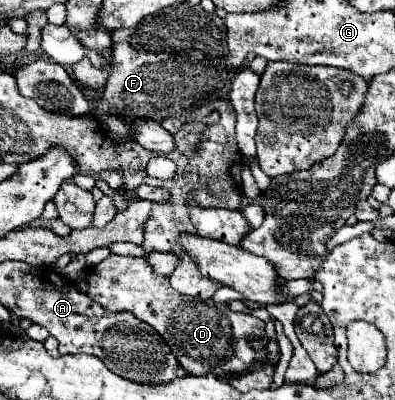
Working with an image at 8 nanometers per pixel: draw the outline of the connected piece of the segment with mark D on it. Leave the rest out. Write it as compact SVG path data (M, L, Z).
M110 254L106 260L86 270L86 282L90 286L88 296L104 310L128 310L150 324L166 340L166 344L170 344L182 368L186 368L192 376L214 374L218 378L230 378L268 356L266 350L252 350L248 342L250 336L264 336L262 320L250 316L248 312L232 312L226 304L218 304L212 298L204 302L190 300L188 296L176 292L168 278L156 274L142 258Z

